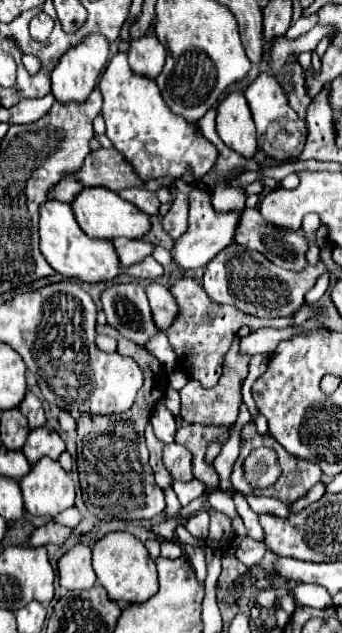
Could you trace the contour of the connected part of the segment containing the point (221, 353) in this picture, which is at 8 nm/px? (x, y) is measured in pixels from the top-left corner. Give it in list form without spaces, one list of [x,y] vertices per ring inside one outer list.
[[[181,278],[175,282],[175,286],[171,288],[171,294],[175,296],[177,304],[179,304],[179,316],[177,320],[171,324],[171,328],[167,330],[169,336],[169,344],[173,346],[177,358],[181,364],[191,362],[191,378],[201,382],[204,388],[212,388],[213,384],[217,384],[219,376],[221,376],[221,364],[223,358],[229,350],[229,344],[235,336],[235,332],[241,326],[249,326],[251,330],[263,328],[263,326],[273,326],[273,328],[287,328],[293,324],[293,318],[275,318],[275,320],[261,320],[257,316],[249,316],[239,312],[233,306],[221,306],[213,300],[209,300],[209,296],[205,294],[205,290],[201,288],[199,282],[195,282],[193,278]]]

